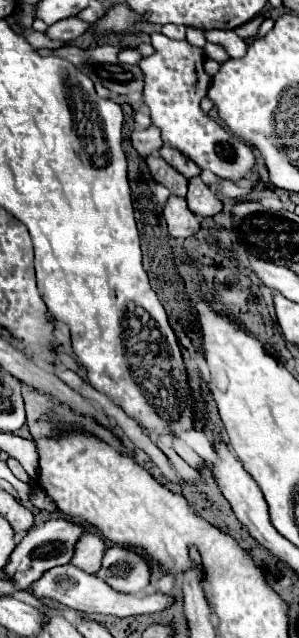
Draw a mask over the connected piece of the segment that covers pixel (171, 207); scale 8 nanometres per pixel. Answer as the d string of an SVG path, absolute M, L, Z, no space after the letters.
M170 195L168 203L164 207L164 219L166 219L170 235L176 239L186 239L200 229L200 223L198 223L196 215L188 209L184 197Z

